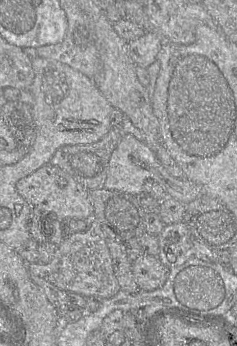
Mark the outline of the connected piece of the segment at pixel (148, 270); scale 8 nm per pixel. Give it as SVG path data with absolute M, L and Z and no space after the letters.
M142 255L133 258L132 272L141 291L162 287L169 276L169 269L157 256Z

